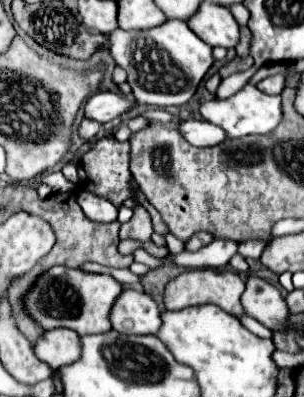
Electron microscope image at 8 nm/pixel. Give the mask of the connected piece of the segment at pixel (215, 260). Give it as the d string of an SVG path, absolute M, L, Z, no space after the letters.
M213 240L205 248L197 252L179 252L169 254L167 260L171 260L175 266L185 268L223 268L229 264L231 256L237 252L237 242L233 240Z

